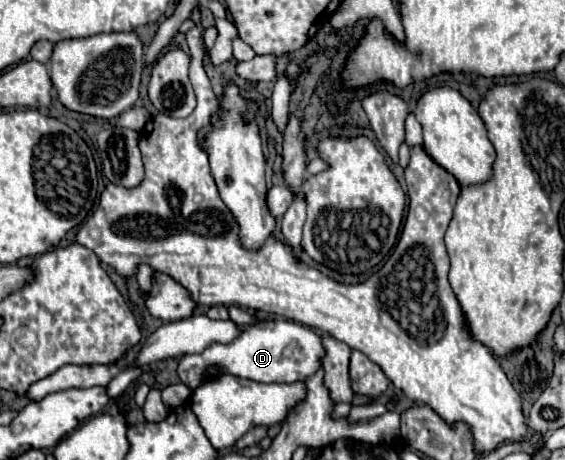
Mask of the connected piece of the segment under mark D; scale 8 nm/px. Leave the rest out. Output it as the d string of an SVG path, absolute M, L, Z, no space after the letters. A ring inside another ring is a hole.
M261 321L243 329L243 333L227 345L215 343L207 347L203 353L185 355L179 361L179 377L189 387L195 389L205 381L205 369L209 365L217 365L219 373L231 373L243 379L251 379L257 383L295 383L309 379L317 369L321 369L325 359L325 347L321 343L321 335L307 325L299 325L295 321Z

